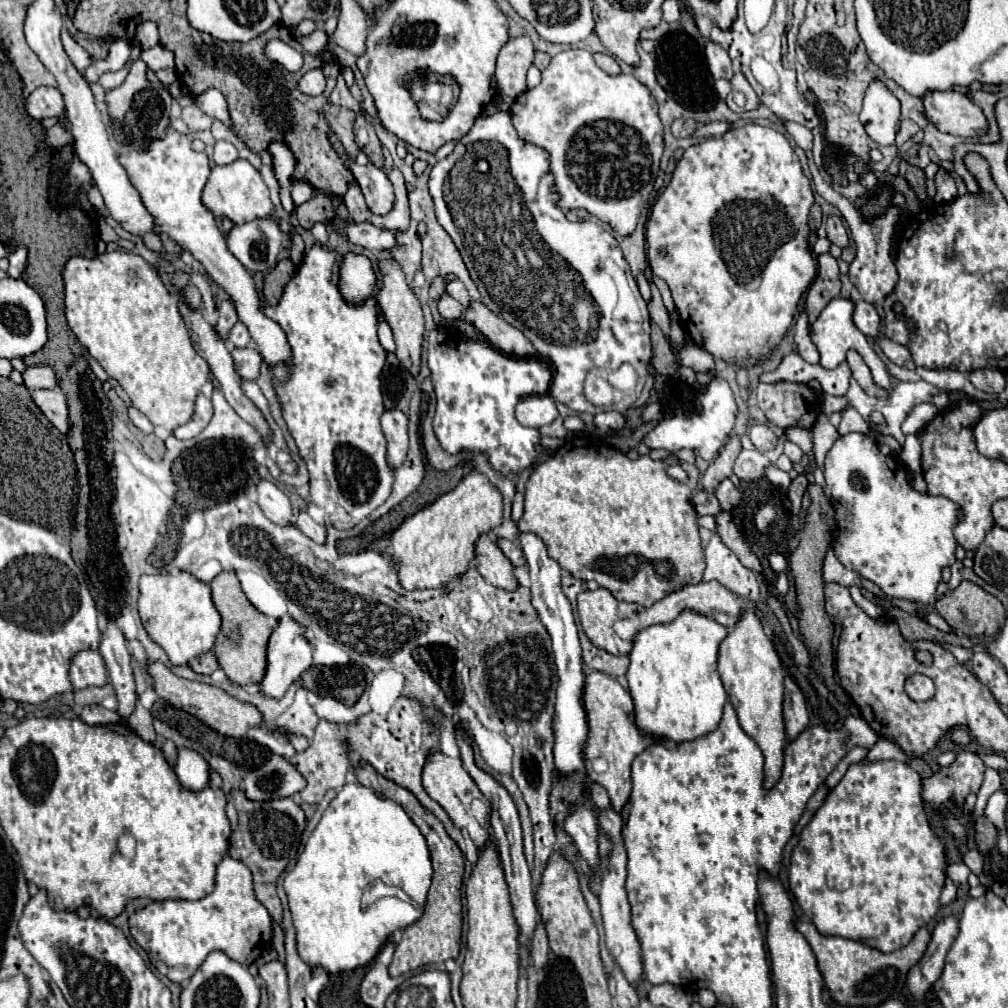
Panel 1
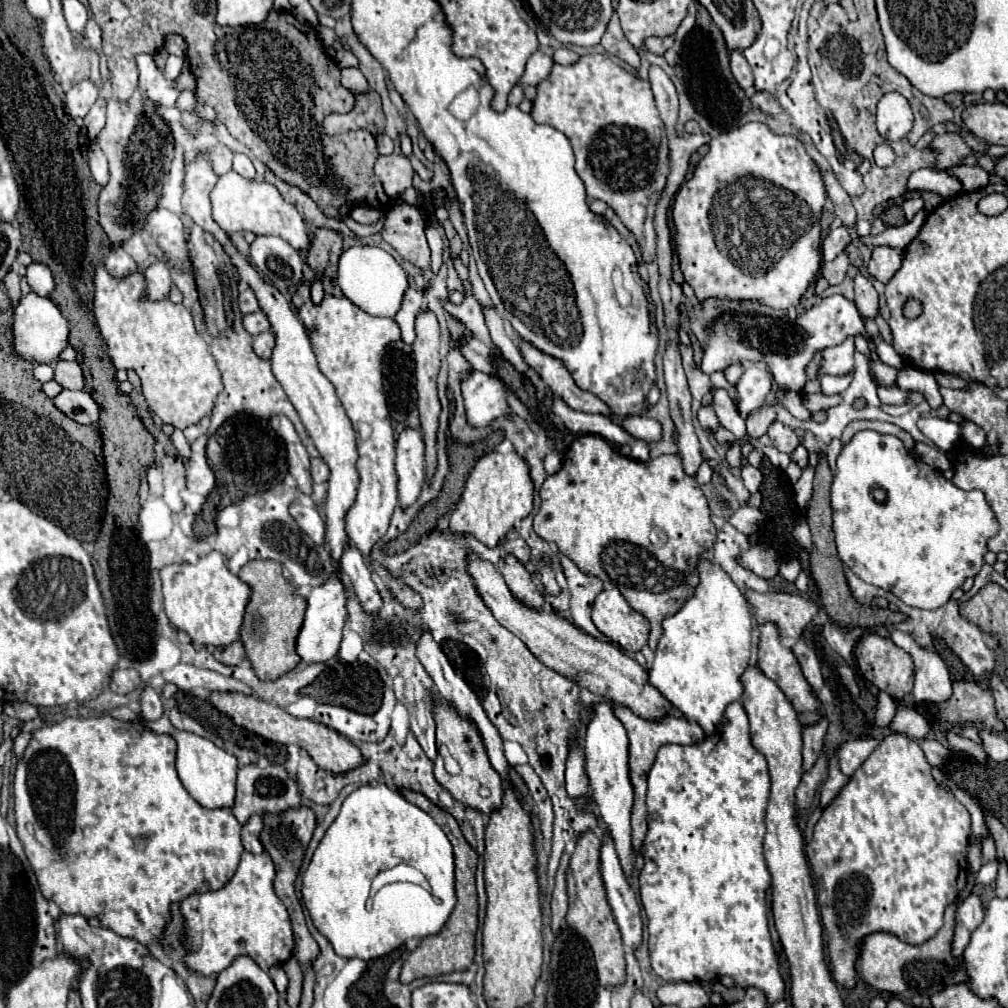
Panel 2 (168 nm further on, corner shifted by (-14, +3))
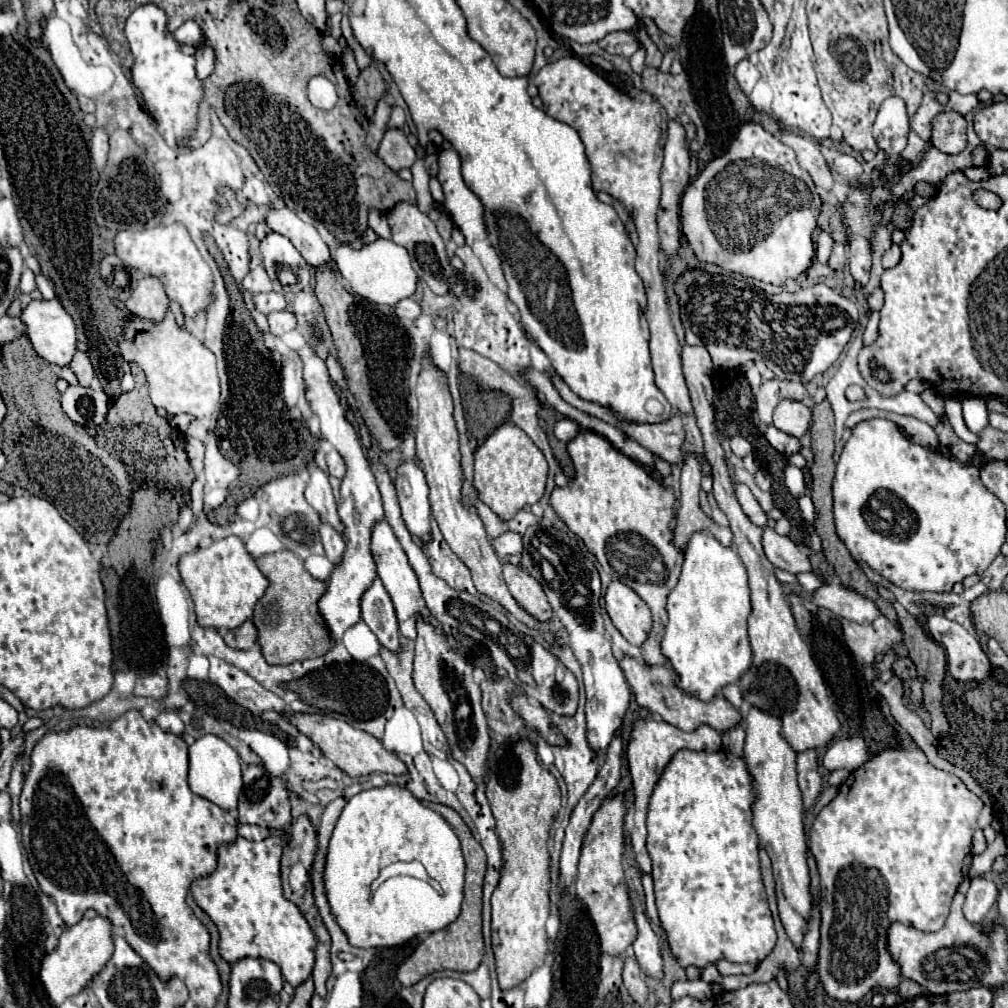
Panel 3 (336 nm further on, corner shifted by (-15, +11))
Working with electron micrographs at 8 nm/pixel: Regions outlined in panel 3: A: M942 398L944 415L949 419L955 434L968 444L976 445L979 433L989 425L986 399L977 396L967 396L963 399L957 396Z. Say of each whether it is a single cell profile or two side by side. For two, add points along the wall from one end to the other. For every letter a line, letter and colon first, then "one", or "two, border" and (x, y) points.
A: two, border (962, 399), (961, 415), (963, 422), (977, 435)

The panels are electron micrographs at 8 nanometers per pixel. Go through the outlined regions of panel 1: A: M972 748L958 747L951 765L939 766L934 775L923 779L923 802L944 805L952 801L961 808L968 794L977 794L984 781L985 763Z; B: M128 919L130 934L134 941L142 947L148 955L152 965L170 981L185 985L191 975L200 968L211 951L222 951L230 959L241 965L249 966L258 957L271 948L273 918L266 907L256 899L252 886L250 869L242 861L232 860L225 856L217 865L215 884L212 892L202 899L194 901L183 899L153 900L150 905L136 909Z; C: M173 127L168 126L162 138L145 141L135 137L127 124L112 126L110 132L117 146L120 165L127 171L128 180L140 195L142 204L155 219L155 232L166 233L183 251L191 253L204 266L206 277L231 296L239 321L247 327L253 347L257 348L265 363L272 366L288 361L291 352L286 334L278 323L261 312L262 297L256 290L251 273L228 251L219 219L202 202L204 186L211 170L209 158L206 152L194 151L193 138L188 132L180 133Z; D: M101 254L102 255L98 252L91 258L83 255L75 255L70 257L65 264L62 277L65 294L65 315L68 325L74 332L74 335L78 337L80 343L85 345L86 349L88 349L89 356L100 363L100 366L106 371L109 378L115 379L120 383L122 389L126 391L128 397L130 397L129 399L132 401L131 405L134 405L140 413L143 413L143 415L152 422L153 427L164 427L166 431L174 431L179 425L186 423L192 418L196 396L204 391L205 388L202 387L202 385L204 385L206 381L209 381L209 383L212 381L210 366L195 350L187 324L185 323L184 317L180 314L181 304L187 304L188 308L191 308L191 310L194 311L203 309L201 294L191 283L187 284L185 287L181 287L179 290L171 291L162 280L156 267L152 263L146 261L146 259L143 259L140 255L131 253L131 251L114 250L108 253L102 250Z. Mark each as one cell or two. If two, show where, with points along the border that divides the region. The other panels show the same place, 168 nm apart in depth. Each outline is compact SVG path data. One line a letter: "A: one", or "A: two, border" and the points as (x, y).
A: one
B: one
C: one
D: one

